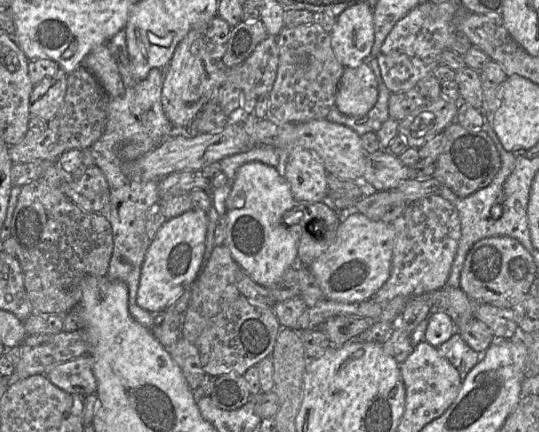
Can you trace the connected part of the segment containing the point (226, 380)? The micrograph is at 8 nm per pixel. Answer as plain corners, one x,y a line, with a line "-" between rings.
229,373
216,377
210,397
218,408
233,411
244,406
250,400
251,393
242,375

